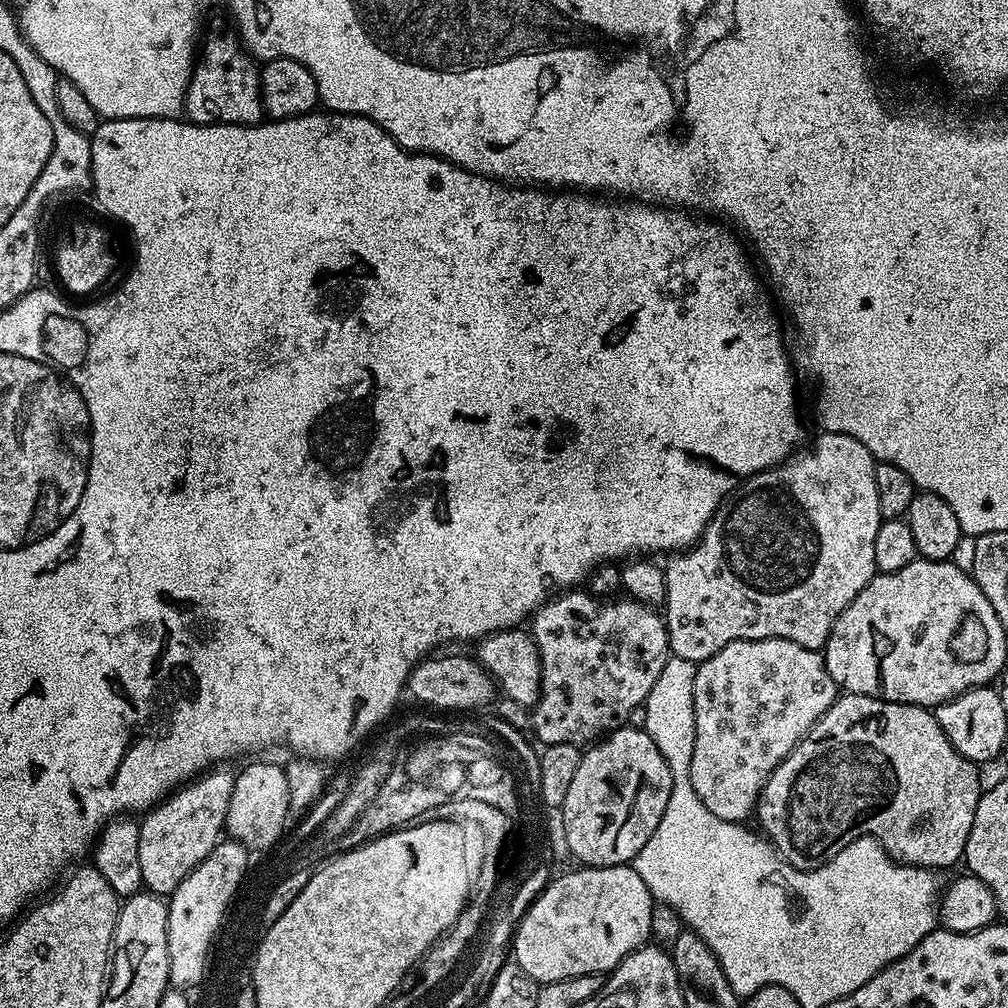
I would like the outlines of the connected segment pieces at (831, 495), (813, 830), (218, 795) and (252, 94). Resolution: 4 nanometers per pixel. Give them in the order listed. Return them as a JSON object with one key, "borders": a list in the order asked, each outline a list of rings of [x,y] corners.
{"borders":[[[[821,431],[819,435],[809,452],[797,451],[784,463],[775,464],[765,472],[747,477],[712,515],[712,520],[699,540],[691,548],[675,553],[669,559],[672,561],[668,565],[663,565],[665,598],[662,603],[662,615],[668,626],[668,647],[671,655],[699,662],[710,659],[714,654],[718,654],[718,650],[722,650],[722,646],[735,640],[765,640],[775,636],[794,642],[798,646],[823,649],[830,630],[842,614],[842,610],[846,610],[846,606],[850,606],[850,602],[854,602],[859,592],[870,583],[873,576],[877,575],[874,538],[878,534],[878,526],[882,519],[878,506],[878,486],[874,482],[874,470],[878,462],[870,454],[870,450],[866,450],[866,446],[858,442],[858,438],[850,438],[841,432]]],[[[851,694],[837,695],[836,701],[822,714],[820,721],[800,739],[800,748],[825,748],[820,760],[812,760],[804,768],[800,776],[799,751],[791,752],[784,761],[770,774],[766,786],[760,792],[760,800],[756,803],[755,819],[760,819],[759,831],[763,833],[769,844],[780,853],[780,857],[787,864],[798,870],[808,872],[817,867],[821,862],[841,852],[846,845],[854,842],[860,836],[871,836],[878,840],[880,845],[887,850],[889,856],[897,864],[912,864],[915,868],[927,868],[929,870],[941,870],[948,868],[951,864],[960,864],[964,858],[964,847],[966,838],[970,838],[970,826],[974,826],[974,810],[978,810],[982,783],[980,784],[980,772],[973,761],[967,760],[954,746],[938,726],[935,715],[927,708],[919,708],[913,704],[895,704],[889,700],[879,700],[873,696],[853,696]]],[[[216,766],[199,778],[185,783],[164,797],[159,804],[143,813],[139,821],[138,863],[142,865],[144,888],[161,898],[171,897],[172,891],[216,849],[225,835],[226,814],[230,810],[230,794],[234,794],[236,772],[228,766]]],[[[216,28],[206,36],[203,37],[202,51],[188,84],[188,93],[184,96],[187,119],[194,124],[261,123],[265,110],[260,97],[260,68],[257,61],[240,43],[235,31],[223,32]]]]}

